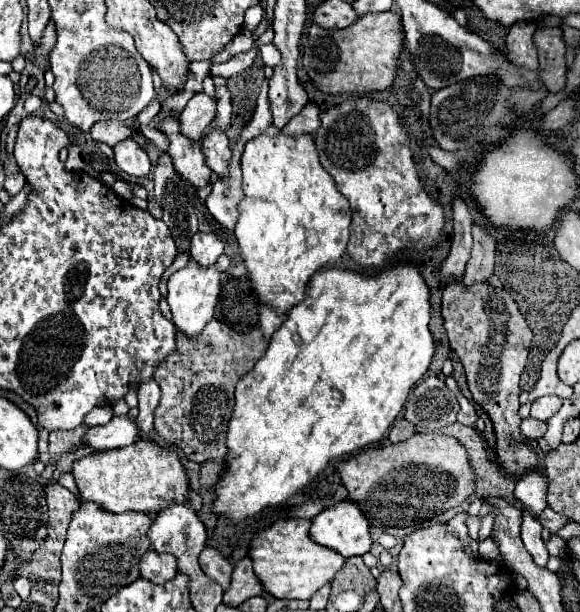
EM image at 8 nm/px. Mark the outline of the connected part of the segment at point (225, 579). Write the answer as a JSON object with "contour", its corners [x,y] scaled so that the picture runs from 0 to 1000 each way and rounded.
{"contour":[[[353,894],[350,904],[343,907],[343,923],[347,923],[350,936],[357,936],[367,949],[374,949],[384,962],[395,959],[402,923],[374,897]]]}

